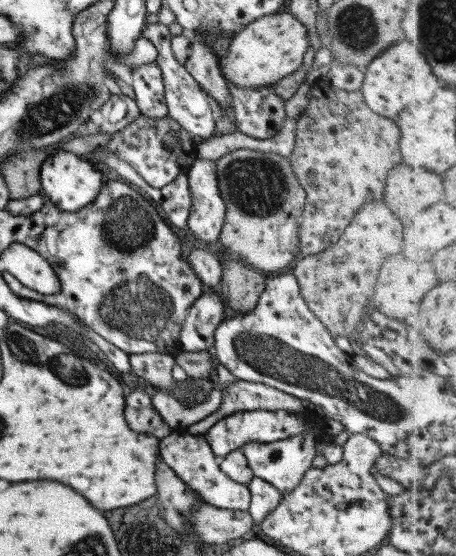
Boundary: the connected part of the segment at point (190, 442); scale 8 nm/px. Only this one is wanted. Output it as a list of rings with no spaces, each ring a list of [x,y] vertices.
[[[172,431],[158,443],[159,457],[182,479],[205,503],[216,509],[228,511],[247,511],[250,493],[246,485],[228,478],[218,465],[218,458],[214,456],[204,436],[194,436]]]

